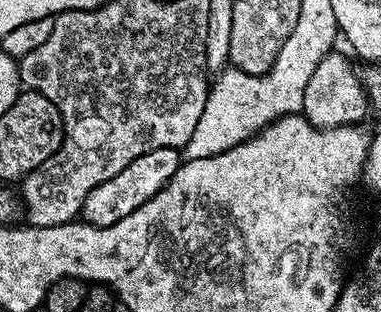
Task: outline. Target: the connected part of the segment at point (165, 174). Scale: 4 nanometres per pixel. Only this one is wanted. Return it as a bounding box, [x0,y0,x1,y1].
[81,148,181,228]

